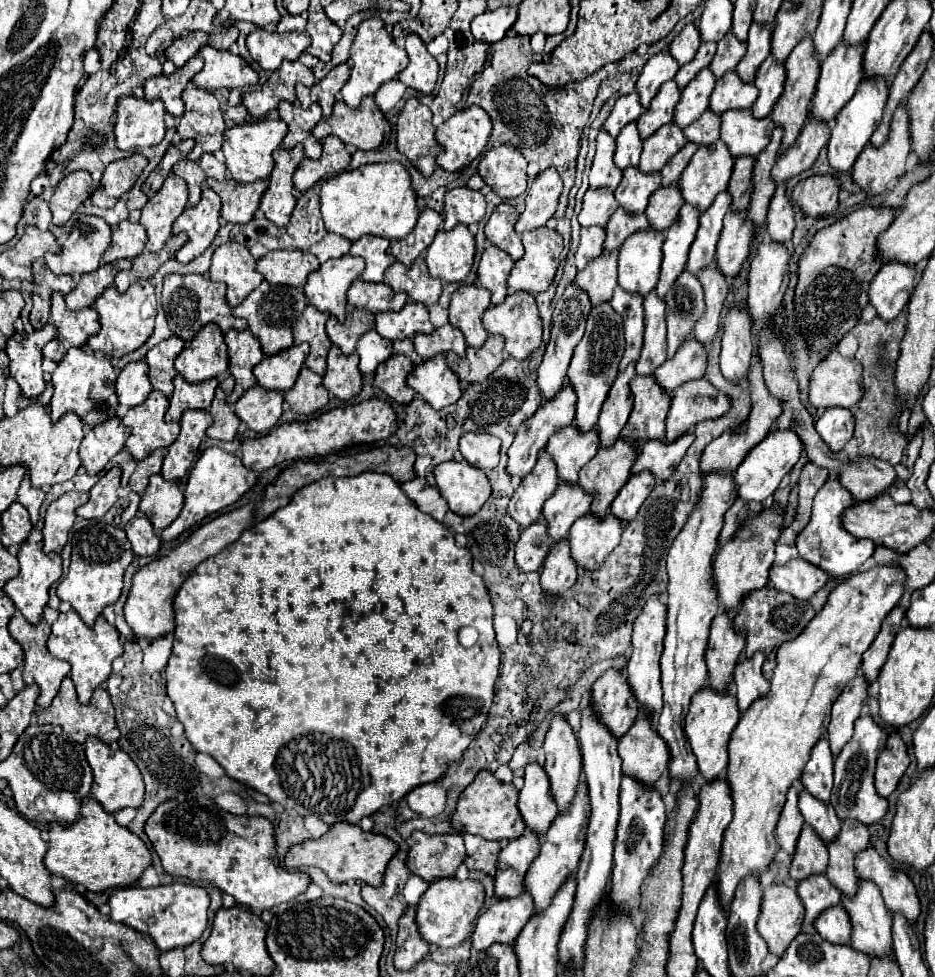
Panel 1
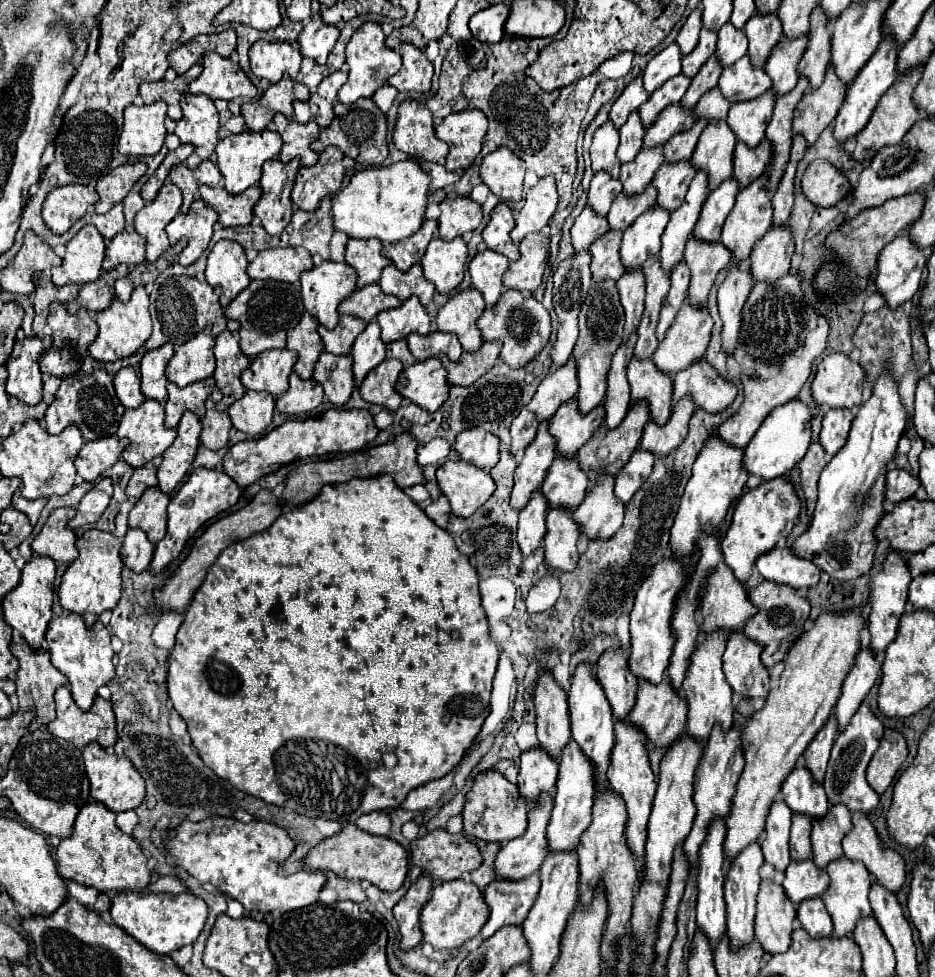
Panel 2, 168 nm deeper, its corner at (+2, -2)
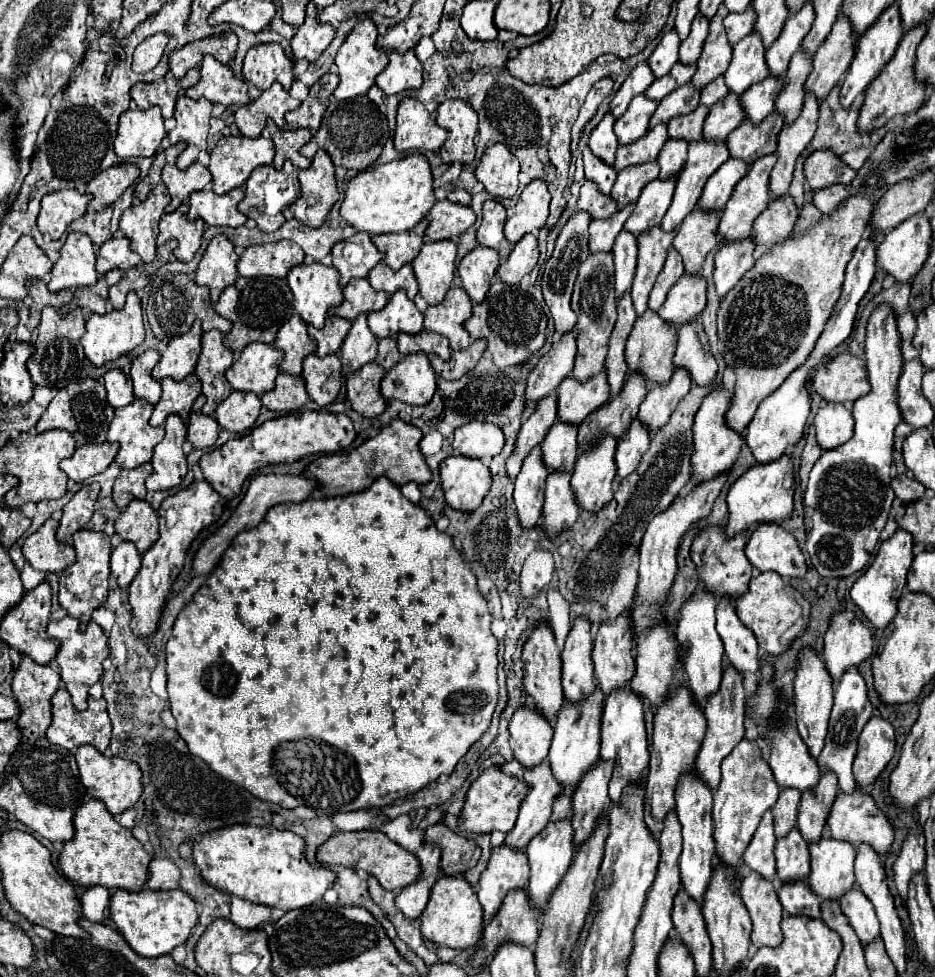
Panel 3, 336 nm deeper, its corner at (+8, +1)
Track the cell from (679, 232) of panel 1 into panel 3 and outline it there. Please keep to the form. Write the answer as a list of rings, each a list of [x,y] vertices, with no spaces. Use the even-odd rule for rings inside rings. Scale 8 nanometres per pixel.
[[[697,140],[689,144],[689,158],[685,162],[685,168],[677,176],[675,198],[661,222],[663,232],[673,232],[685,220],[685,216],[695,210],[705,182],[727,158],[729,150],[725,150],[725,144],[715,144],[707,140]]]

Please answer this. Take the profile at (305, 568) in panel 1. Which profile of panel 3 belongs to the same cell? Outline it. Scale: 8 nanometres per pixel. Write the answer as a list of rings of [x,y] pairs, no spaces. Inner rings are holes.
[[[385,476],[377,478],[373,482],[373,486],[369,486],[369,490],[363,490],[363,492],[355,492],[355,494],[347,494],[347,496],[335,496],[335,498],[305,500],[301,504],[273,506],[267,512],[265,520],[257,528],[239,532],[233,538],[233,542],[229,544],[229,548],[225,550],[225,554],[223,554],[221,562],[217,564],[217,568],[213,570],[213,574],[197,590],[193,600],[179,612],[179,616],[173,624],[173,636],[167,640],[165,652],[167,652],[167,678],[169,678],[169,682],[167,682],[169,706],[171,706],[171,712],[177,720],[177,732],[187,742],[191,754],[203,758],[213,772],[217,772],[225,780],[231,780],[237,786],[249,790],[259,800],[273,802],[273,804],[279,804],[283,808],[307,806],[307,808],[313,808],[317,812],[317,816],[333,816],[337,812],[353,812],[353,810],[363,810],[363,808],[383,808],[383,806],[389,806],[395,800],[403,800],[409,794],[419,792],[421,788],[425,788],[429,782],[437,780],[439,776],[449,776],[453,772],[453,768],[457,766],[457,762],[467,754],[467,750],[487,730],[487,726],[491,722],[491,716],[493,716],[493,710],[495,710],[495,704],[497,704],[497,664],[499,664],[497,662],[497,640],[491,632],[491,612],[487,610],[485,598],[477,592],[475,576],[465,566],[465,562],[461,558],[461,552],[455,548],[453,540],[445,532],[439,532],[435,528],[435,522],[431,520],[431,516],[427,512],[423,512],[421,506],[411,504],[401,494],[401,490],[393,482],[389,482],[389,478],[385,478]]]

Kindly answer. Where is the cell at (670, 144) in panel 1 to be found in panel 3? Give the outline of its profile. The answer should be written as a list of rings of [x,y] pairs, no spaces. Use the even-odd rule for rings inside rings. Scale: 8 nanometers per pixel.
[[[683,84],[659,102],[655,114],[651,116],[649,126],[653,128],[657,124],[667,124],[675,116],[693,112],[697,106],[699,106],[699,90],[695,90],[691,84]]]

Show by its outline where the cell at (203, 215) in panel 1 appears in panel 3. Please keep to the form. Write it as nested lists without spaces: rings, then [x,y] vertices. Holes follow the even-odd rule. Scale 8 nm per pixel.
[[[183,202],[175,212],[163,214],[161,224],[159,224],[161,234],[157,238],[159,246],[165,244],[169,238],[175,238],[179,242],[179,246],[173,250],[173,254],[181,262],[193,260],[195,252],[201,246],[201,234],[205,230],[205,222],[201,218],[197,218],[197,220],[187,218],[187,208],[189,208],[189,204]]]

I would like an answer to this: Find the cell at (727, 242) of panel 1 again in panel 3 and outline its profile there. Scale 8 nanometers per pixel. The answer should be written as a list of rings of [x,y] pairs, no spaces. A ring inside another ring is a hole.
[[[769,154],[759,158],[747,176],[735,186],[719,220],[719,234],[729,242],[739,242],[751,236],[755,218],[769,206],[769,172],[777,156]]]

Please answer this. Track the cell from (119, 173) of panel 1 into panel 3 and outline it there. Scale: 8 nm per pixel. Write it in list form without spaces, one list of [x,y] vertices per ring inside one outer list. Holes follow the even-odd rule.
[[[123,162],[119,166],[103,170],[87,184],[87,192],[91,194],[89,208],[103,210],[111,206],[133,182],[139,178],[139,166],[133,162]]]

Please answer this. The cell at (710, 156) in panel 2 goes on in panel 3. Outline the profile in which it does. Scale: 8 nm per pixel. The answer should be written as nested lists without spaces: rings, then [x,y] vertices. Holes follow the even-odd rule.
[[[733,92],[727,94],[725,100],[717,102],[717,106],[709,110],[709,116],[703,126],[703,140],[725,142],[729,132],[733,132],[743,122],[743,118],[745,114],[739,106],[739,96]]]

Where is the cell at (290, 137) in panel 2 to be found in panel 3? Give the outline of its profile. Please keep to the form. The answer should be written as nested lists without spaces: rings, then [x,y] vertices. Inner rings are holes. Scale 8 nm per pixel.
[[[269,120],[267,130],[269,130],[269,136],[275,144],[275,160],[273,160],[275,168],[281,168],[285,160],[291,160],[297,170],[303,170],[311,164],[311,160],[307,160],[305,156],[299,154],[299,148],[305,142],[309,142],[309,138],[311,138],[311,132],[307,128],[299,128],[299,130],[277,128],[275,122]]]

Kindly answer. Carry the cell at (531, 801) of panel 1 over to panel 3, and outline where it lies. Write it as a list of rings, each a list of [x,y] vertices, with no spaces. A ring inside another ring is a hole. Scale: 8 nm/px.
[[[523,706],[515,710],[509,722],[509,732],[513,738],[515,760],[525,768],[535,768],[547,760],[549,742],[553,738],[553,726],[533,708]]]

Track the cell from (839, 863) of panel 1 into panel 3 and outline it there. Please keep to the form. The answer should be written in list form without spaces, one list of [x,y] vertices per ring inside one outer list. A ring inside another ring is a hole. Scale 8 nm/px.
[[[823,774],[817,784],[817,790],[813,790],[813,794],[801,796],[797,830],[801,832],[807,844],[815,844],[821,840],[835,798],[837,798],[837,778],[833,778],[833,774]]]

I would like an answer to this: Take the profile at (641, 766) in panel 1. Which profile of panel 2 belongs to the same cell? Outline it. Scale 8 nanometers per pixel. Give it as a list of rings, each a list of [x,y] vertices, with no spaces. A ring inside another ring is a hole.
[[[663,679],[659,685],[647,685],[647,681],[639,681],[637,701],[629,713],[629,721],[647,733],[649,743],[667,749],[667,745],[673,743],[685,731],[687,721],[685,715],[687,715],[687,703],[683,701],[681,693],[675,693],[675,689],[667,685],[667,679]]]

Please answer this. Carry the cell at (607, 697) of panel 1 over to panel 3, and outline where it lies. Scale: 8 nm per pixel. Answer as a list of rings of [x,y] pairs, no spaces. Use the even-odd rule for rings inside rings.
[[[619,616],[615,622],[603,622],[593,642],[595,680],[605,696],[625,688],[635,674],[631,656],[633,634],[629,634],[629,618]]]

